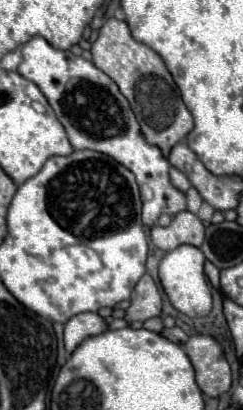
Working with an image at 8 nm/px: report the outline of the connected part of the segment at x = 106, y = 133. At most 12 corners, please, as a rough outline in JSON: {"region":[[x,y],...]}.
{"region":[[43,37],[17,73],[75,149],[135,173],[143,223],[185,211],[117,83]]}

